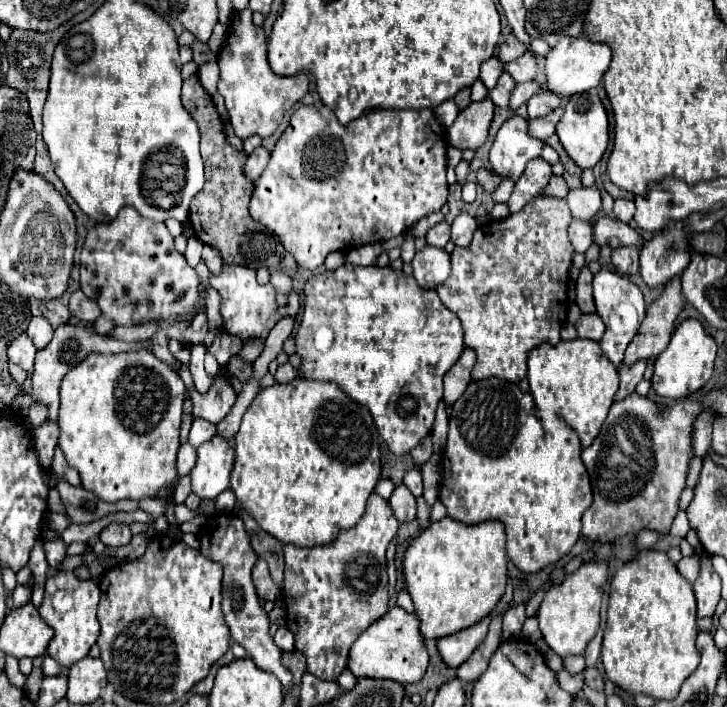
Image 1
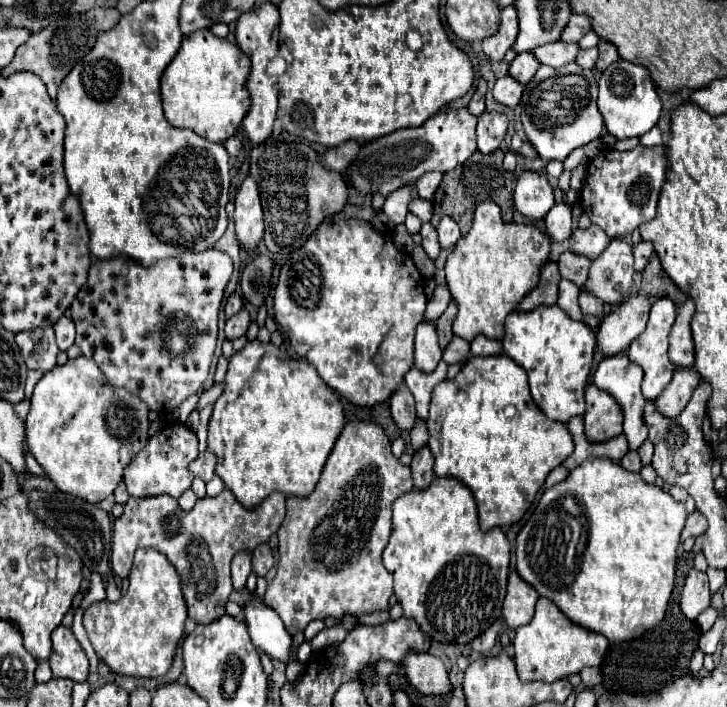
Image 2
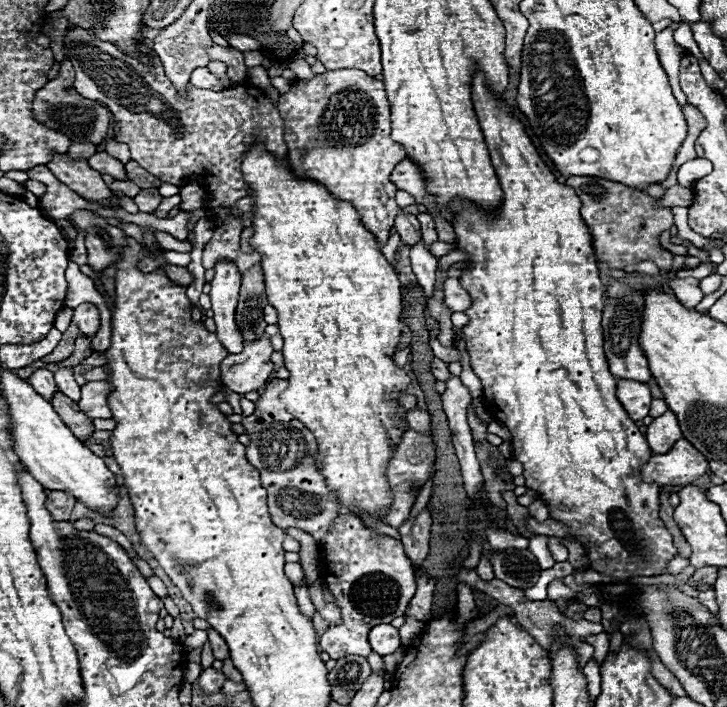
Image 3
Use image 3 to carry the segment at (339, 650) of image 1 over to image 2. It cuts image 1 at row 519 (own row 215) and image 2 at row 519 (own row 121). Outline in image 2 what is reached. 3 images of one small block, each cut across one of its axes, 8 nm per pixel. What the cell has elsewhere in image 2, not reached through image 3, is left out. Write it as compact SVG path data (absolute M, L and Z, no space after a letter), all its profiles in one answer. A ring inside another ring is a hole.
M356 420L346 422L342 430L344 432L338 436L314 492L302 498L288 496L286 516L278 528L280 568L266 588L264 602L280 614L292 636L316 618L324 620L326 616L340 618L348 612L360 616L366 612L388 610L388 598L392 596L392 576L382 564L382 552L390 536L390 506L398 496L412 490L410 468L402 466L392 454L390 440L378 424Z

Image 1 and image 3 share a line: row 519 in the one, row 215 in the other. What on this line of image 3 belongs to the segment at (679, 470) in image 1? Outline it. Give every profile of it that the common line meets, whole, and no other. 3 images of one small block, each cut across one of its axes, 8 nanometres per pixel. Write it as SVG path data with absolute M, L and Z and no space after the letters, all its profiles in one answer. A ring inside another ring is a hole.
M570 176L566 186L572 186L580 196L581 215L592 232L594 250L600 264L624 270L630 264L650 260L658 268L672 272L674 254L660 246L660 234L672 230L674 214L670 208L658 206L658 198L598 176Z

